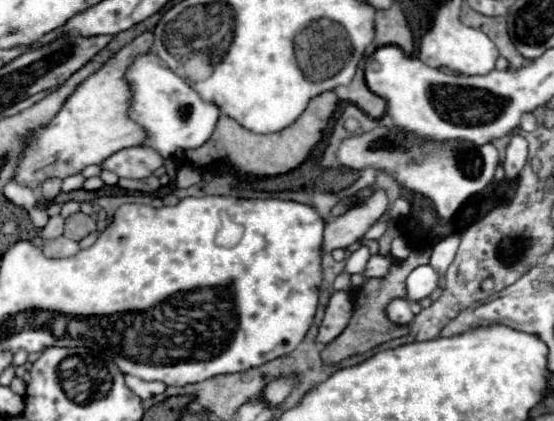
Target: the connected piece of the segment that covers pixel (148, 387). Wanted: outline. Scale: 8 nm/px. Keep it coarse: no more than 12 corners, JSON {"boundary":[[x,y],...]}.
{"boundary":[[126,375],[126,385],[140,397],[164,393],[160,381],[142,381]]}

